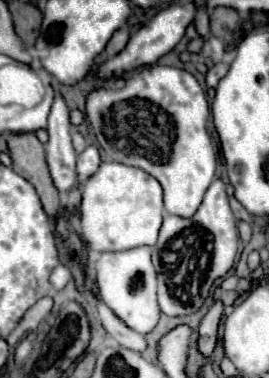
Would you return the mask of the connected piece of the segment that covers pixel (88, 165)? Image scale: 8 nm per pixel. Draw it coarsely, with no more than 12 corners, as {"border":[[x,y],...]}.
{"border":[[86,147],[78,155],[76,175],[84,183],[98,171],[100,153]]}

